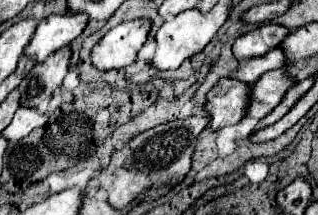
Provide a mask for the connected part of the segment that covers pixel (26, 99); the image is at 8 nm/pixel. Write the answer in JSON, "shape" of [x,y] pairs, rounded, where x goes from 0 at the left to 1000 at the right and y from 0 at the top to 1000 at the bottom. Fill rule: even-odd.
{"shape":[[[198,214],[167,242],[142,288],[116,288],[104,326],[66,372],[66,484],[116,502],[135,456],[154,456],[198,381],[217,316],[223,223]]]}

